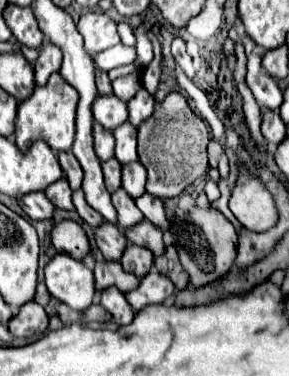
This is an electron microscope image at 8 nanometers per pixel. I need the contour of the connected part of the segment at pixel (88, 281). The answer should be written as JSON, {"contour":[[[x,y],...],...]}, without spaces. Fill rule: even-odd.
{"contour":[[[57,253],[47,263],[45,285],[55,299],[67,303],[75,311],[85,311],[93,303],[93,273],[83,261],[71,259],[67,253]]]}

